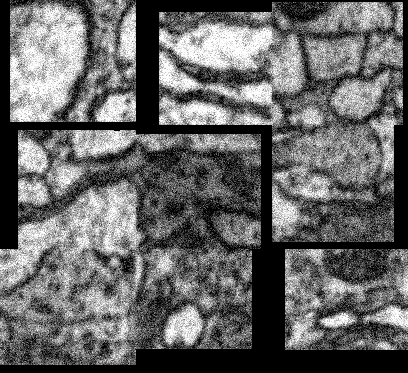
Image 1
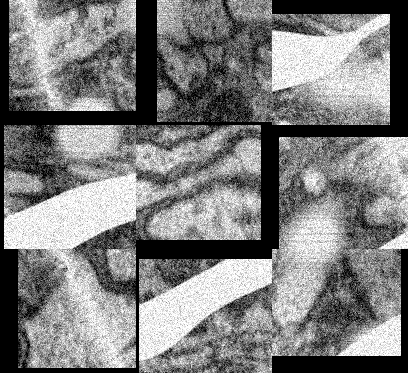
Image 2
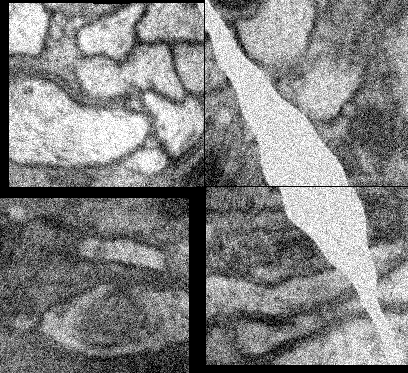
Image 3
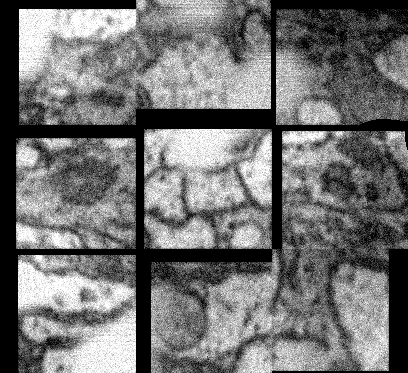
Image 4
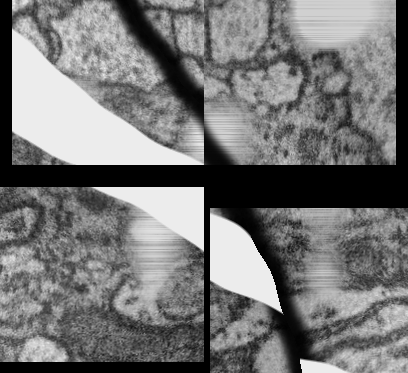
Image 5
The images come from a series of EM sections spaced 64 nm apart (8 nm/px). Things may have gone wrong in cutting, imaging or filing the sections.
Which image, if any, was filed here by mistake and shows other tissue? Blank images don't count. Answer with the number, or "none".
none

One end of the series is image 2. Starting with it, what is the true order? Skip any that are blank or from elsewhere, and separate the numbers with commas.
2, 3, 4, 5, 1

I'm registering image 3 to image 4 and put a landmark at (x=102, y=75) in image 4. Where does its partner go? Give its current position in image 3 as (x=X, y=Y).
(x=51, y=203)

